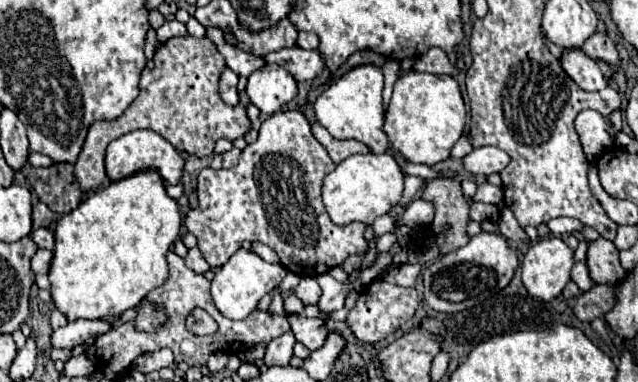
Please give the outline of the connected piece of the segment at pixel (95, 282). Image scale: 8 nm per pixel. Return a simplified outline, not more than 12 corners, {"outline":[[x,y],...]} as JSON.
{"outline":[[157,171],[55,225],[67,321],[119,317],[167,279],[179,205]]}

